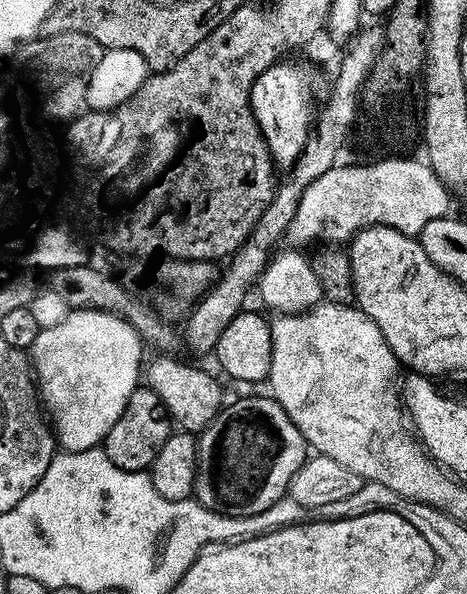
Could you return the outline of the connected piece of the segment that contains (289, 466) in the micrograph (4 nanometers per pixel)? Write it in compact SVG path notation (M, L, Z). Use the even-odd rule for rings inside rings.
M269 395L248 396L231 404L229 403L224 409L221 409L219 415L210 422L210 426L206 426L203 432L199 433L196 446L196 484L192 487L192 496L206 510L217 512L223 516L253 516L254 514L262 514L262 510L270 510L270 506L274 506L278 501L288 496L288 487L294 478L294 474L298 474L298 470L310 455L308 441L304 439L304 435L298 430L298 426L294 426L294 422L290 420L281 404Z

